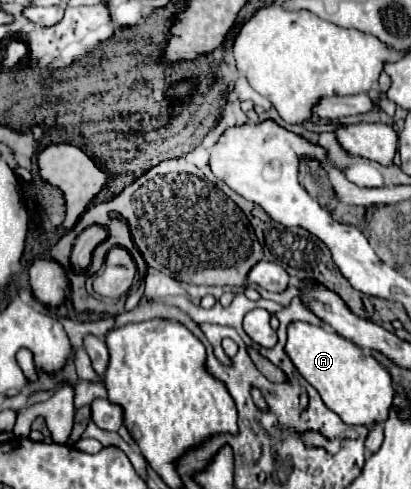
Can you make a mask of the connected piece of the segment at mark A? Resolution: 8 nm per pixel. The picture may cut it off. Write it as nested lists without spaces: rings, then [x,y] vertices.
[[[290,322],[286,332],[288,340],[284,352],[302,378],[318,390],[326,408],[336,412],[346,424],[368,426],[386,420],[394,396],[394,384],[388,370],[382,368],[372,354],[366,354],[358,344],[344,336],[308,322]]]

